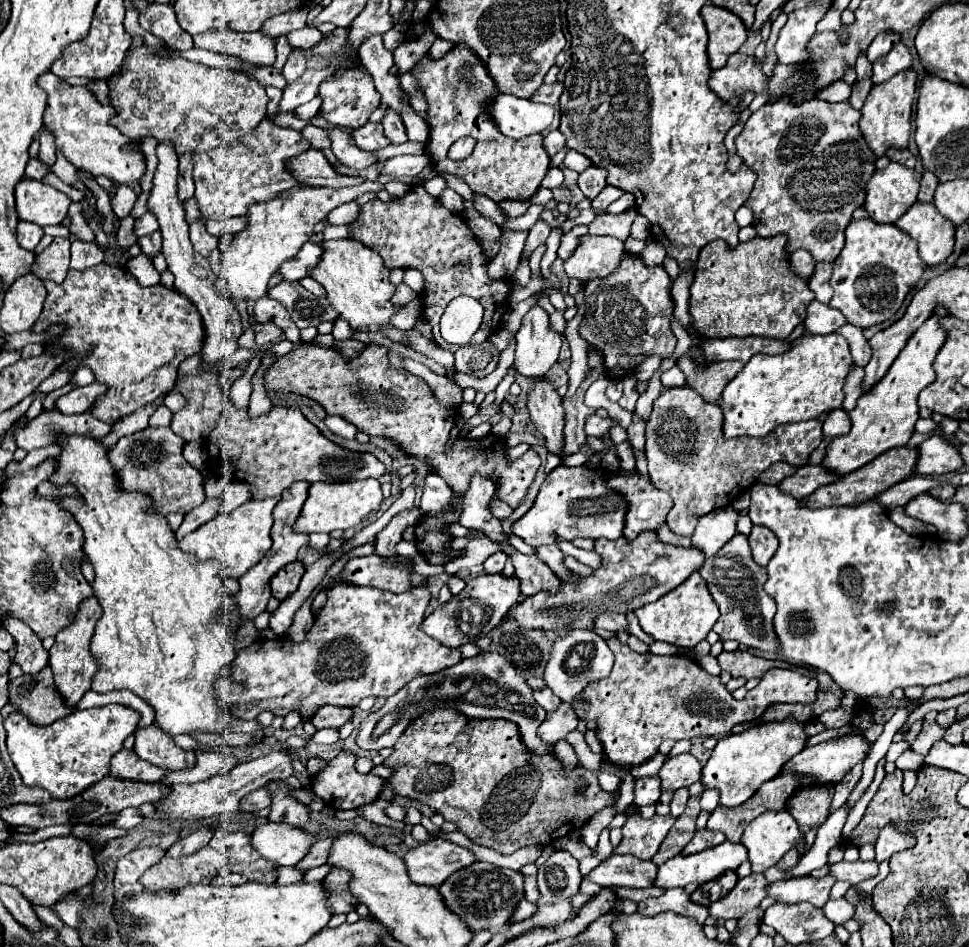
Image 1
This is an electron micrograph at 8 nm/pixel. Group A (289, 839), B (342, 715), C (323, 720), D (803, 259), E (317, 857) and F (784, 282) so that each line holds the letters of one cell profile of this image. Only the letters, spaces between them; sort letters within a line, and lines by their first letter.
A
B C
D
E
F

